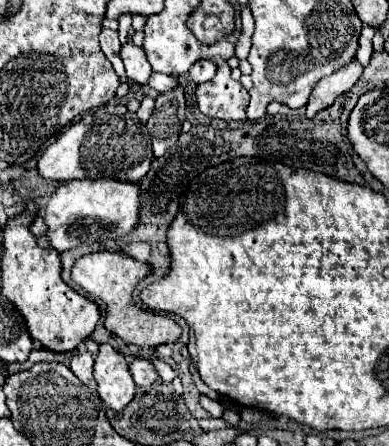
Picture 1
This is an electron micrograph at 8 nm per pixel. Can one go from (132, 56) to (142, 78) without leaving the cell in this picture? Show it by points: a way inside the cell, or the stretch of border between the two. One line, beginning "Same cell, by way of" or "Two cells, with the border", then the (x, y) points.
Same cell, by way of (137, 67)

